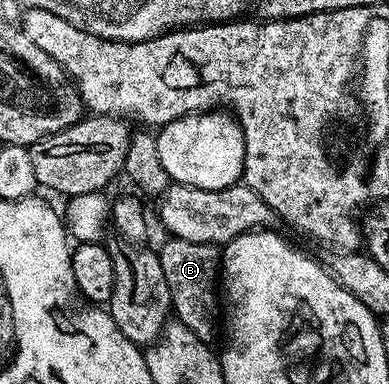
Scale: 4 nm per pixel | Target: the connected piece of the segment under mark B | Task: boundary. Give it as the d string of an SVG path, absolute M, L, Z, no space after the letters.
M168 237L165 240L165 243L158 247L158 254L162 265L162 273L166 273L166 285L170 289L172 311L175 318L186 325L186 329L190 329L190 333L194 333L194 337L198 337L206 344L211 344L213 342L212 338L215 335L217 338L218 335L216 318L221 318L222 315L222 307L218 302L218 280L222 275L221 248L214 243L195 243L194 241L182 241L175 237Z

